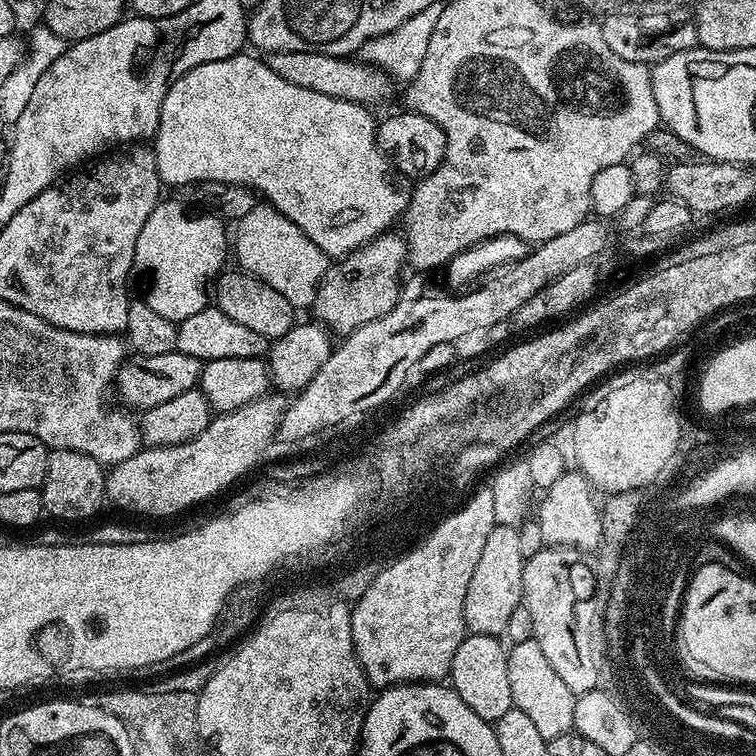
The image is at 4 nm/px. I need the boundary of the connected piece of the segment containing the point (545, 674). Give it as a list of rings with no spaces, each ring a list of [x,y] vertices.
[[[530,639],[512,644],[507,653],[510,694],[514,707],[532,719],[534,727],[542,733],[542,738],[546,741],[558,738],[558,734],[573,731],[577,693],[572,692],[570,686],[566,686],[566,682],[562,682],[562,677],[554,671],[554,666],[550,666],[542,646],[538,646],[536,640]]]

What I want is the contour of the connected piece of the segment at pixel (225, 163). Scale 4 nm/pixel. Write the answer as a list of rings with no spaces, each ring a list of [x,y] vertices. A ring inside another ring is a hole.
[[[234,55],[221,61],[210,61],[204,65],[194,66],[184,77],[178,78],[169,88],[166,98],[162,102],[160,111],[160,125],[154,137],[154,151],[158,162],[158,174],[165,185],[168,184],[241,184],[259,194],[267,203],[281,212],[292,223],[296,223],[299,230],[305,232],[307,238],[318,246],[329,258],[343,258],[349,256],[362,245],[369,244],[378,236],[393,227],[392,224],[401,219],[412,197],[413,185],[409,177],[397,174],[388,157],[380,151],[376,141],[377,121],[367,107],[355,104],[349,100],[330,98],[326,94],[314,94],[314,90],[302,90],[302,86],[293,86],[284,81],[259,55]]]

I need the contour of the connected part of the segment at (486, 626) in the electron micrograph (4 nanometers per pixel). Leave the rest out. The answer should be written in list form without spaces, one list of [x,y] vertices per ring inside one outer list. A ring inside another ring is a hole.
[[[496,523],[482,545],[482,554],[474,566],[474,575],[470,578],[470,586],[466,590],[464,621],[469,633],[497,638],[504,636],[506,625],[510,622],[514,610],[518,610],[518,606],[524,603],[522,570],[525,559],[519,527],[514,524]]]

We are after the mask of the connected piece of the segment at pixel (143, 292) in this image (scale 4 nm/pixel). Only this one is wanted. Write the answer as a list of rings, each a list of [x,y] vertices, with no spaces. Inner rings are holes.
[[[164,198],[146,218],[142,234],[138,234],[131,275],[135,287],[140,287],[139,295],[162,318],[179,322],[209,307],[210,285],[225,267],[224,259],[230,256],[229,229],[224,229],[225,221],[219,215],[211,215],[191,216],[178,201]]]

